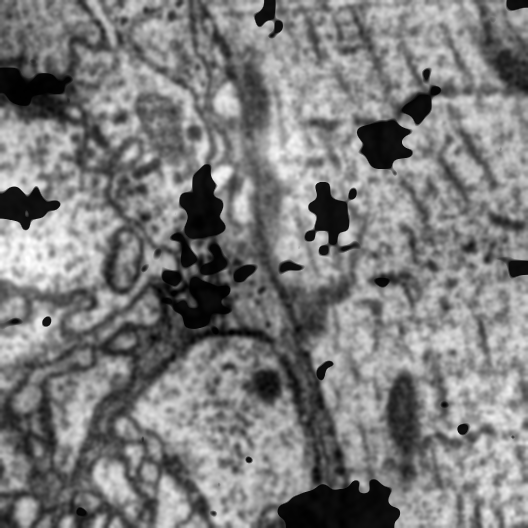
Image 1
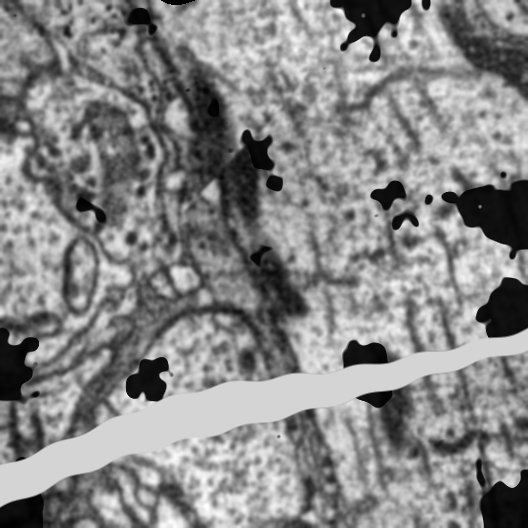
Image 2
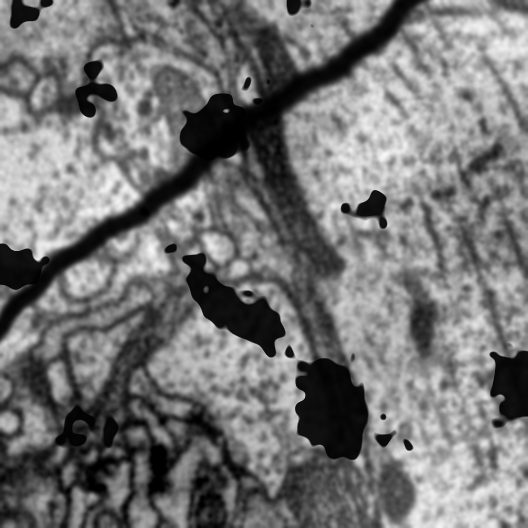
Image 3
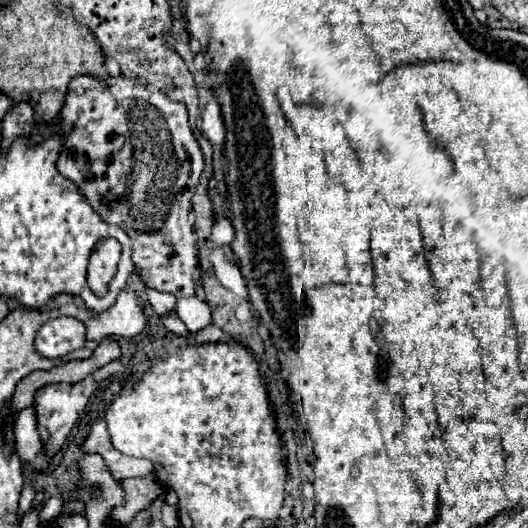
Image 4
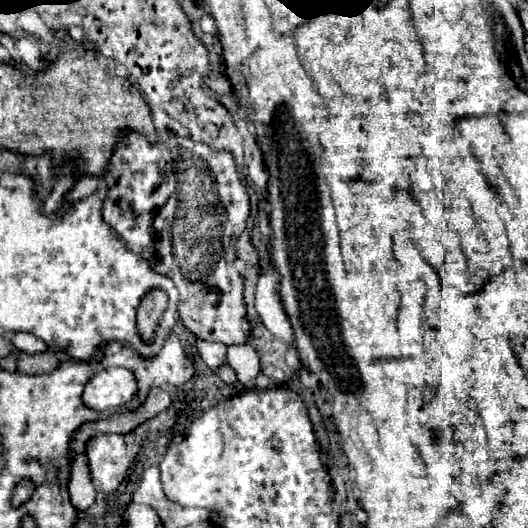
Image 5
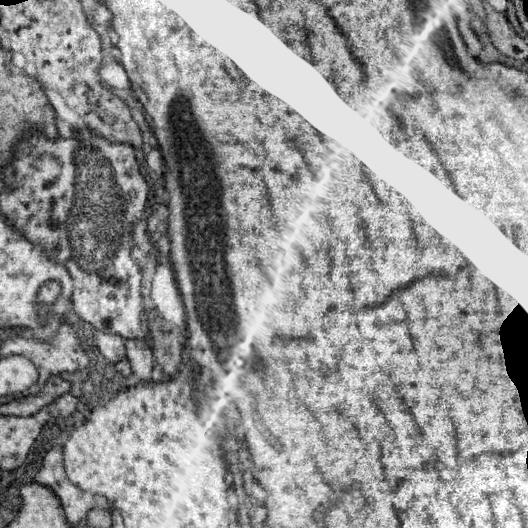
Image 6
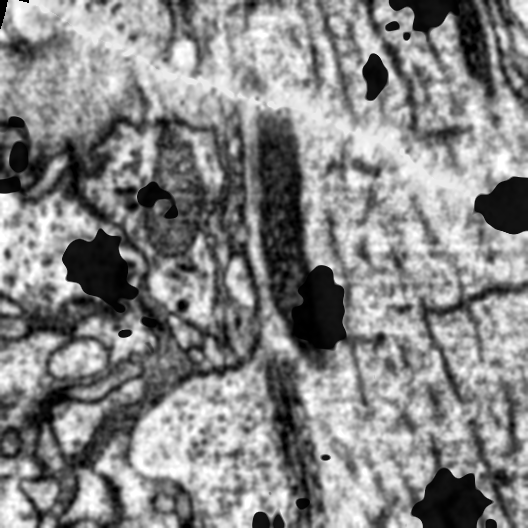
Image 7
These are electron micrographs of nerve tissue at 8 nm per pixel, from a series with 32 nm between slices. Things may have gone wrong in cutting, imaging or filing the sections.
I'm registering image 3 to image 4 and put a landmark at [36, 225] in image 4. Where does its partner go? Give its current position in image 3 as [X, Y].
[81, 209]

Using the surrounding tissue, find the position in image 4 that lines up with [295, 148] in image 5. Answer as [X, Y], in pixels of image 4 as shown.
[251, 102]

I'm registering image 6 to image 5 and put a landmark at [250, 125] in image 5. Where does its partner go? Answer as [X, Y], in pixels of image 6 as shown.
[148, 115]

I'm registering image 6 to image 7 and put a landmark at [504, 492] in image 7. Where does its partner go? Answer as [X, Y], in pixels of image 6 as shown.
[447, 477]

